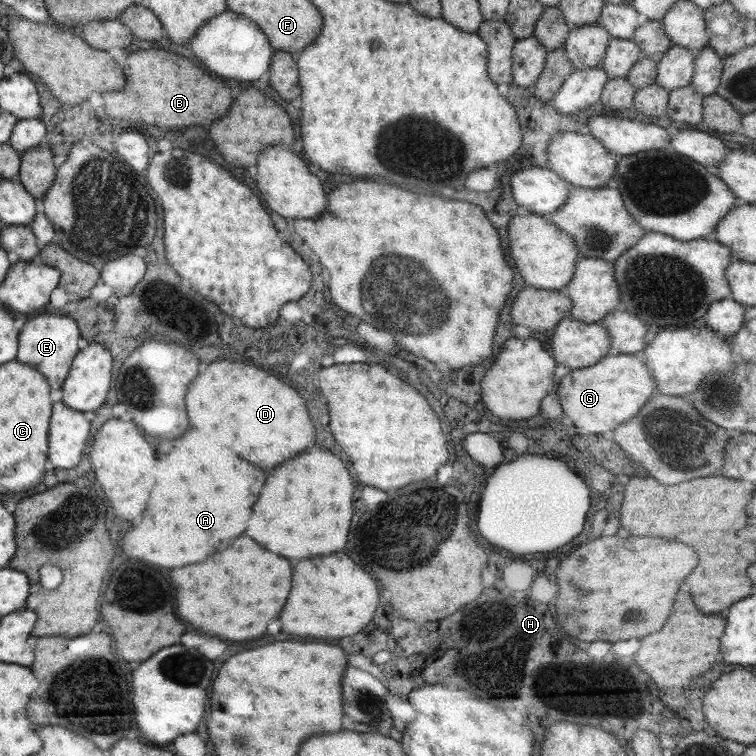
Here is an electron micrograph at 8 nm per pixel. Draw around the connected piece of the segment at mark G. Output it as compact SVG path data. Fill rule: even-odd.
M616 354L605 355L599 359L599 362L593 366L573 369L565 374L557 384L556 389L559 391L559 406L563 414L567 414L569 420L573 420L573 426L587 430L594 438L608 437L612 430L615 430L619 424L633 418L643 408L645 402L655 391L655 380L651 378L650 370L643 366L643 360L638 354Z

